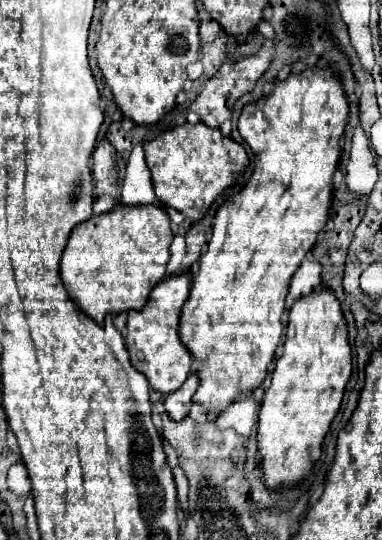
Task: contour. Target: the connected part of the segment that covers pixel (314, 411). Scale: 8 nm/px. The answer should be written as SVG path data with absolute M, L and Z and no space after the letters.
M320 287L298 297L290 309L284 353L276 359L272 385L266 389L260 423L258 449L264 481L270 489L296 485L320 457L320 445L336 417L346 383L352 375L352 351L348 343L348 321L340 301L330 287Z

